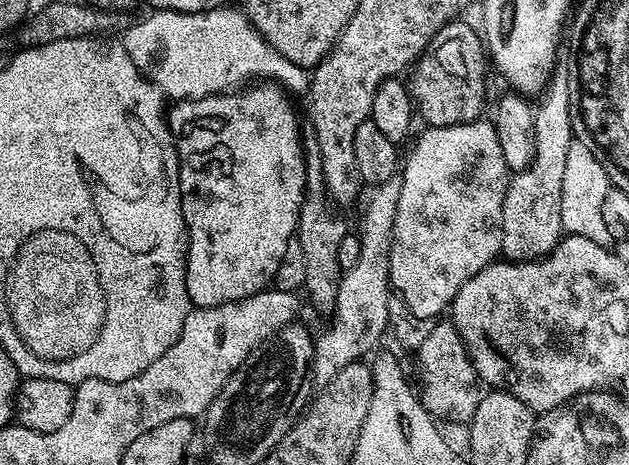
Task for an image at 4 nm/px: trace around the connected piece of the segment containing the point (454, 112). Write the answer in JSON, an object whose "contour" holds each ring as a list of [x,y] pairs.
{"contour":[[[458,18],[444,24],[435,35],[425,51],[416,61],[413,72],[413,84],[411,83],[411,95],[416,111],[426,121],[428,127],[455,126],[466,124],[478,119],[485,108],[485,64],[487,68],[487,49],[483,43],[483,36],[469,24],[464,24],[464,19]]]}

